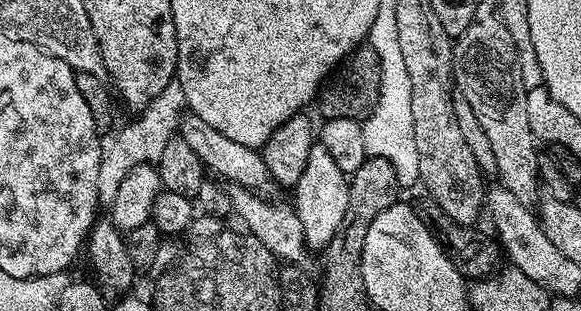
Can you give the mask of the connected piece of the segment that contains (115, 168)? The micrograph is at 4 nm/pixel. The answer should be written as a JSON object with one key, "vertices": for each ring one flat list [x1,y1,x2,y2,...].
{"vertices":[[174,78,151,99,144,110,139,112,132,123,124,126,114,137,112,143,103,150,98,171,98,197,101,201,110,201,117,196,120,185,126,175,138,166,157,164,166,144,175,138,180,127,184,108,187,106,185,93,180,79]]}

